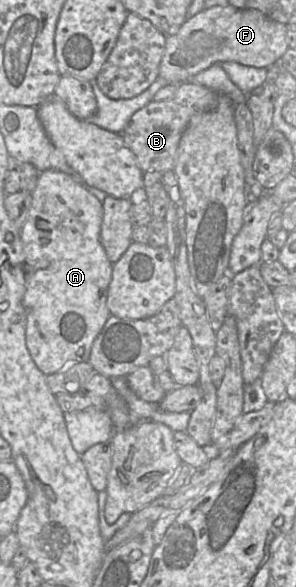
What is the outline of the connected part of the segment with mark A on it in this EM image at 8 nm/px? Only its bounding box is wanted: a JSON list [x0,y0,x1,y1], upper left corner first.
[20,170,113,375]

